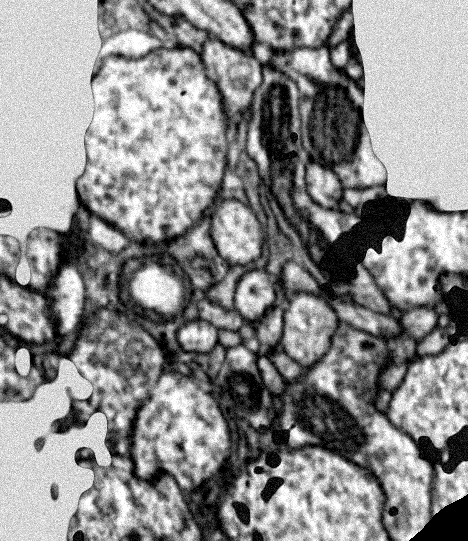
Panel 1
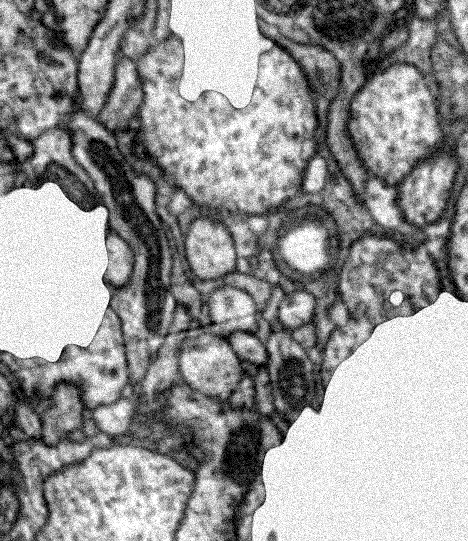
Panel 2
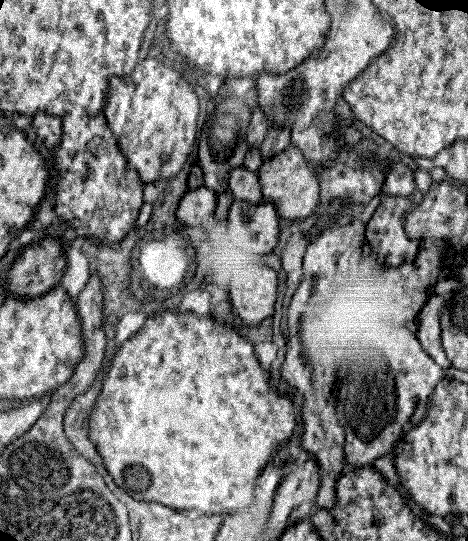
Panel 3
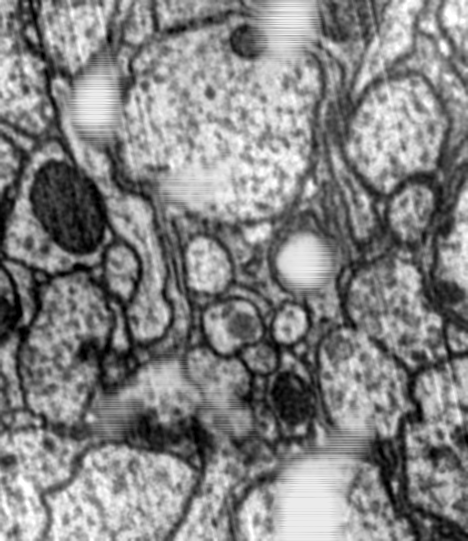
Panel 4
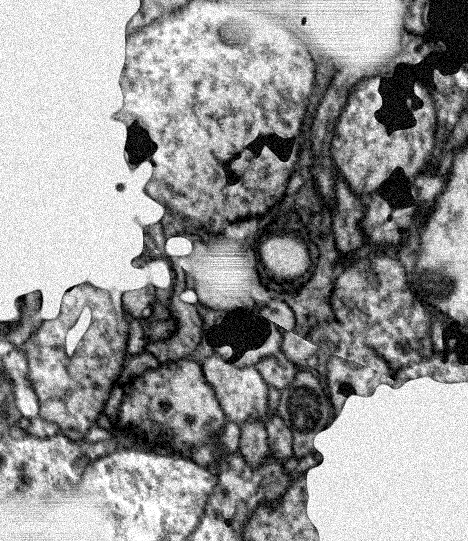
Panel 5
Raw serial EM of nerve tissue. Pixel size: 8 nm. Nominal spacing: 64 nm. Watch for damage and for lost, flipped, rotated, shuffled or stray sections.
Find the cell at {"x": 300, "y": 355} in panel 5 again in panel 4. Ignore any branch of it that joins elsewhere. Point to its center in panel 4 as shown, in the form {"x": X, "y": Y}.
{"x": 291, "y": 323}

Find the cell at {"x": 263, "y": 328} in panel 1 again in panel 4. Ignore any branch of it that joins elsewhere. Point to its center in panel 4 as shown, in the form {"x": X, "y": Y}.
{"x": 262, "y": 359}

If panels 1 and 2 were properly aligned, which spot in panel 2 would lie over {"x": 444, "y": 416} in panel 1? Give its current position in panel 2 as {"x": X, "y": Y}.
{"x": 144, "y": 511}

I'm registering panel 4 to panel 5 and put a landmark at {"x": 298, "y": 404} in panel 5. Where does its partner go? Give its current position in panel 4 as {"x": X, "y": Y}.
{"x": 284, "y": 396}

